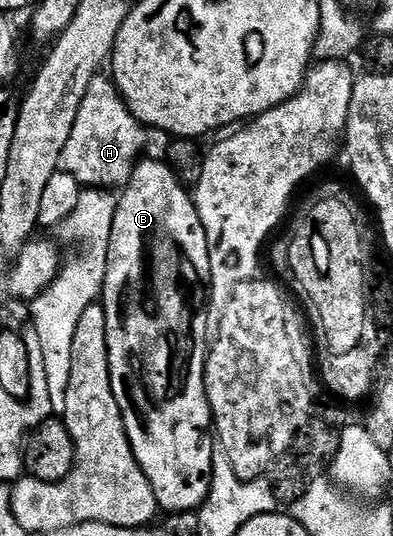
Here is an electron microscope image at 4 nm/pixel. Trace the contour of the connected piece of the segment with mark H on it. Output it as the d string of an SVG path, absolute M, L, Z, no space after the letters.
M98 76L90 80L90 89L82 100L82 108L78 108L78 120L74 120L74 132L70 132L70 140L66 140L66 148L60 157L63 173L74 176L74 180L78 180L84 188L123 188L131 180L136 163L141 161L144 134L146 128L132 115L115 82L111 77Z

